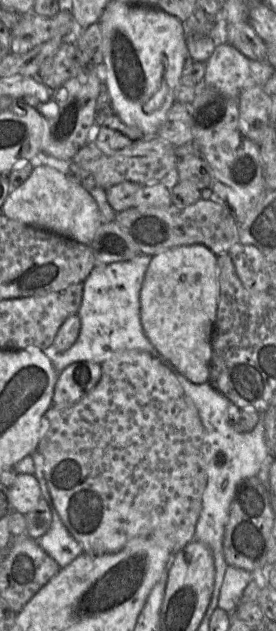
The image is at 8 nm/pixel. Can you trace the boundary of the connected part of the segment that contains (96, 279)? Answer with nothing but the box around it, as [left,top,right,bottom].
[49,254,162,373]

